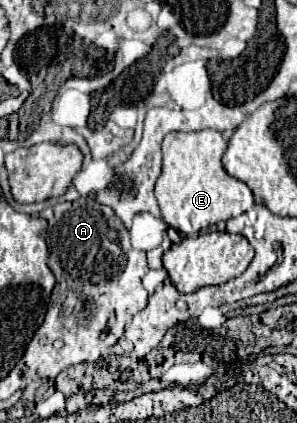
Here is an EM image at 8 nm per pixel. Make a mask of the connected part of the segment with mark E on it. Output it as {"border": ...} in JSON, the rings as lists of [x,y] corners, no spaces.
{"border":[[[214,129],[204,131],[172,131],[162,141],[162,173],[156,181],[156,199],[162,221],[178,233],[192,235],[220,221],[228,221],[254,205],[252,191],[238,179],[230,177],[220,157],[226,151],[226,139]]]}

